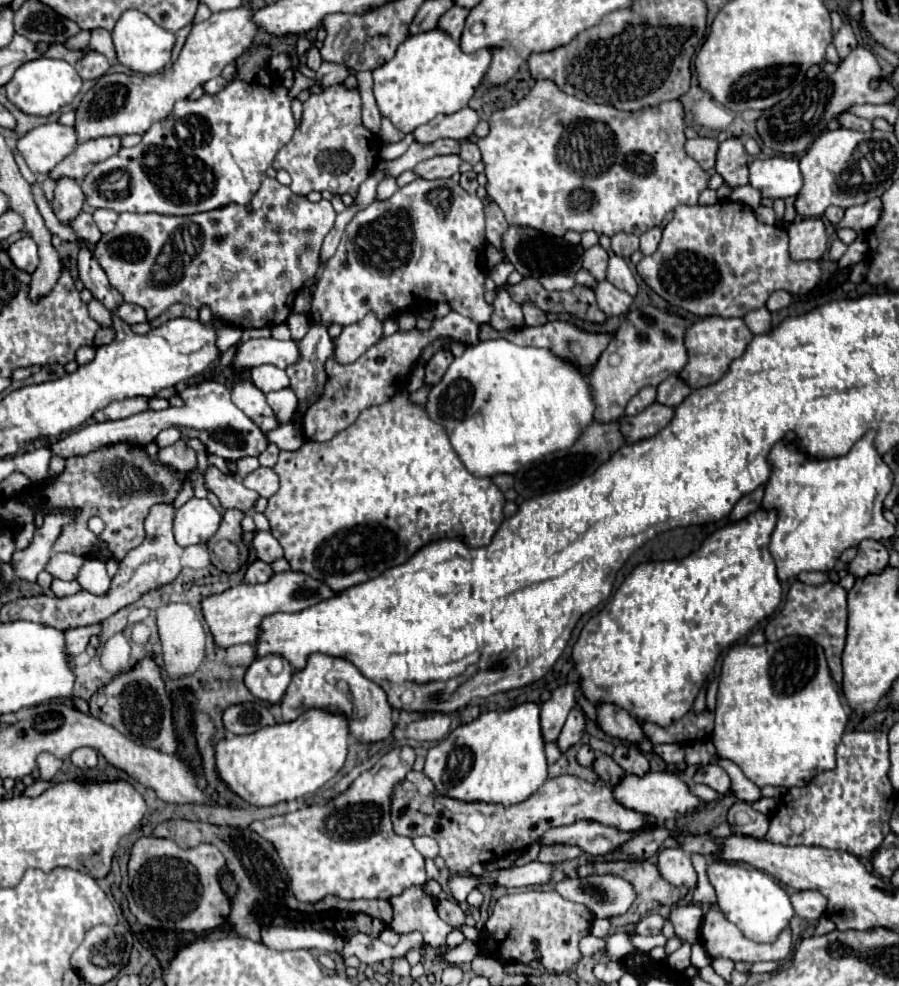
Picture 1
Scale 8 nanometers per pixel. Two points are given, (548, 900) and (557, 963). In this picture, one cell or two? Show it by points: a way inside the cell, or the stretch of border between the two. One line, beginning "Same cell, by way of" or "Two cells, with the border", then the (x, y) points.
Same cell, by way of (555, 924)

